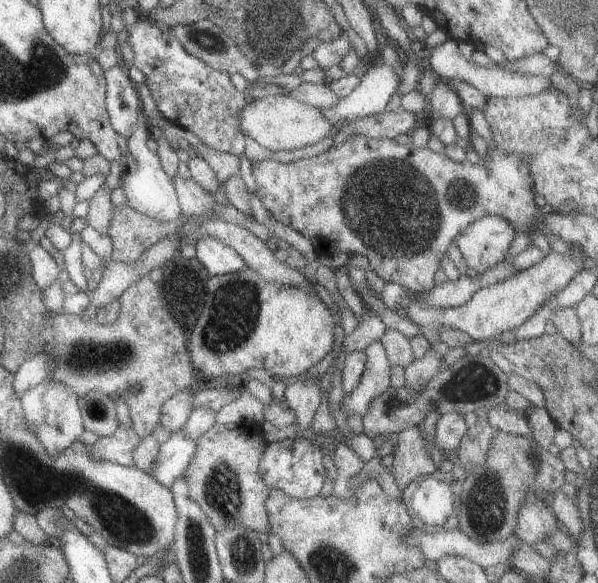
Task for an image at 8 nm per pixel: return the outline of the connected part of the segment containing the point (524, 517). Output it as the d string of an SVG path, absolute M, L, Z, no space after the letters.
M532 492L525 495L515 522L513 534L519 542L529 546L544 542L545 535L559 527L546 500L539 500Z

